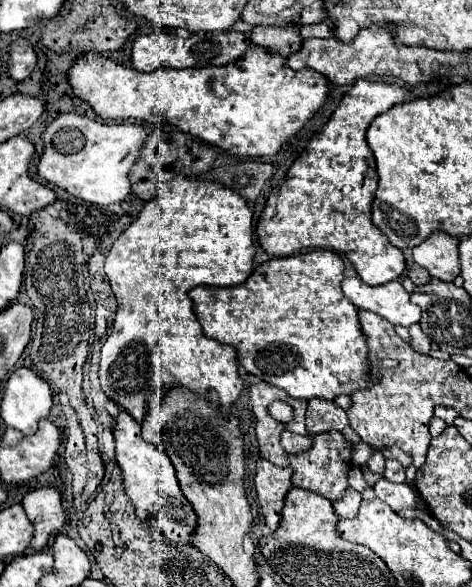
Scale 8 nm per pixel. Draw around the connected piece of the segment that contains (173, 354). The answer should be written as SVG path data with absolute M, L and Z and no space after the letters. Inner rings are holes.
M178 176L170 182L160 182L158 184L158 196L148 200L142 208L142 212L138 214L138 218L120 234L120 238L112 244L108 256L106 256L106 264L104 264L104 272L110 280L110 286L116 294L116 300L118 300L118 310L116 310L116 318L114 318L114 324L112 324L112 332L106 340L106 344L102 346L102 356L100 356L100 386L104 390L104 394L116 402L118 406L122 406L138 424L144 422L146 414L148 414L148 402L152 396L156 394L164 394L168 390L172 390L176 384L196 392L196 394L206 394L208 390L216 390L218 398L220 398L220 410L230 414L230 408L232 404L240 398L240 392L244 390L244 382L238 374L238 352L234 346L230 344L222 344L214 338L208 338L202 330L202 326L198 324L196 320L196 314L192 310L192 300L188 296L188 292L196 286L214 286L214 287L231 287L239 284L244 284L248 280L248 276L252 274L254 270L254 254L256 254L256 246L252 242L252 236L254 236L254 230L252 230L252 212L250 208L246 206L244 198L238 196L234 190L230 188L224 188L222 184L214 184L214 182L190 182L188 178L184 176Z

